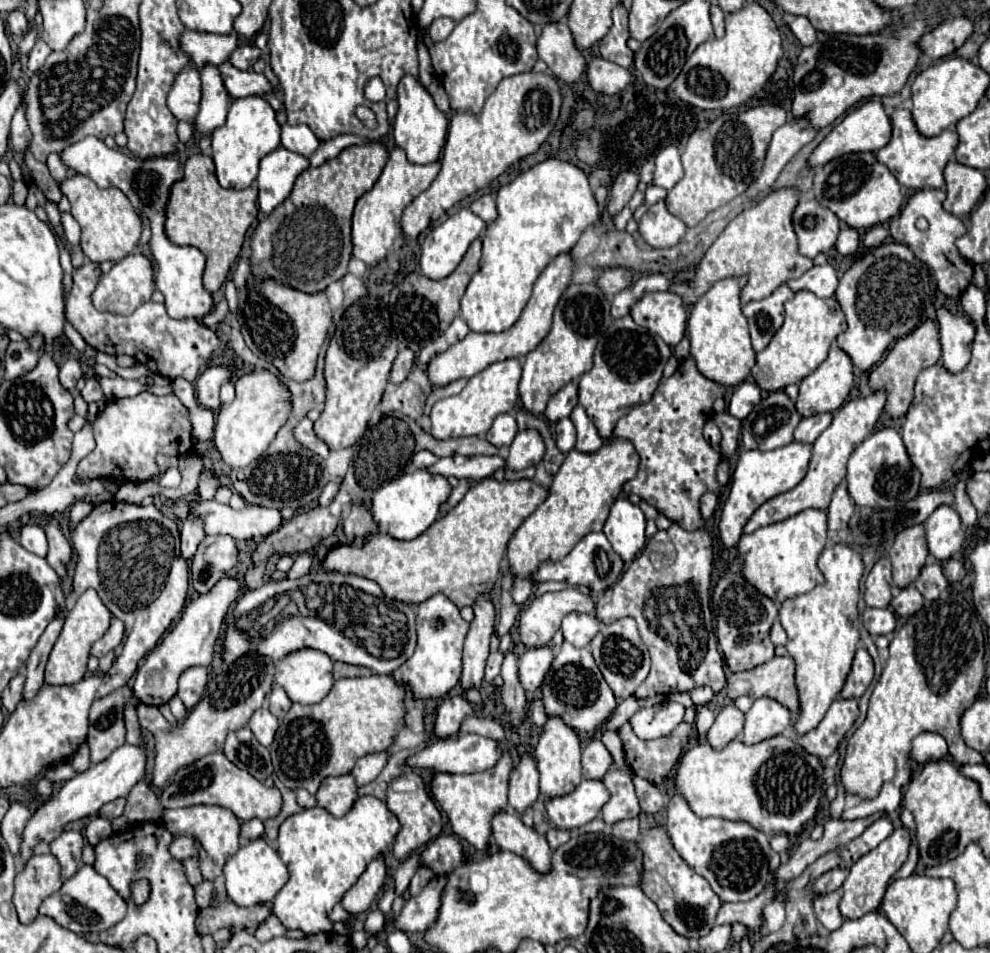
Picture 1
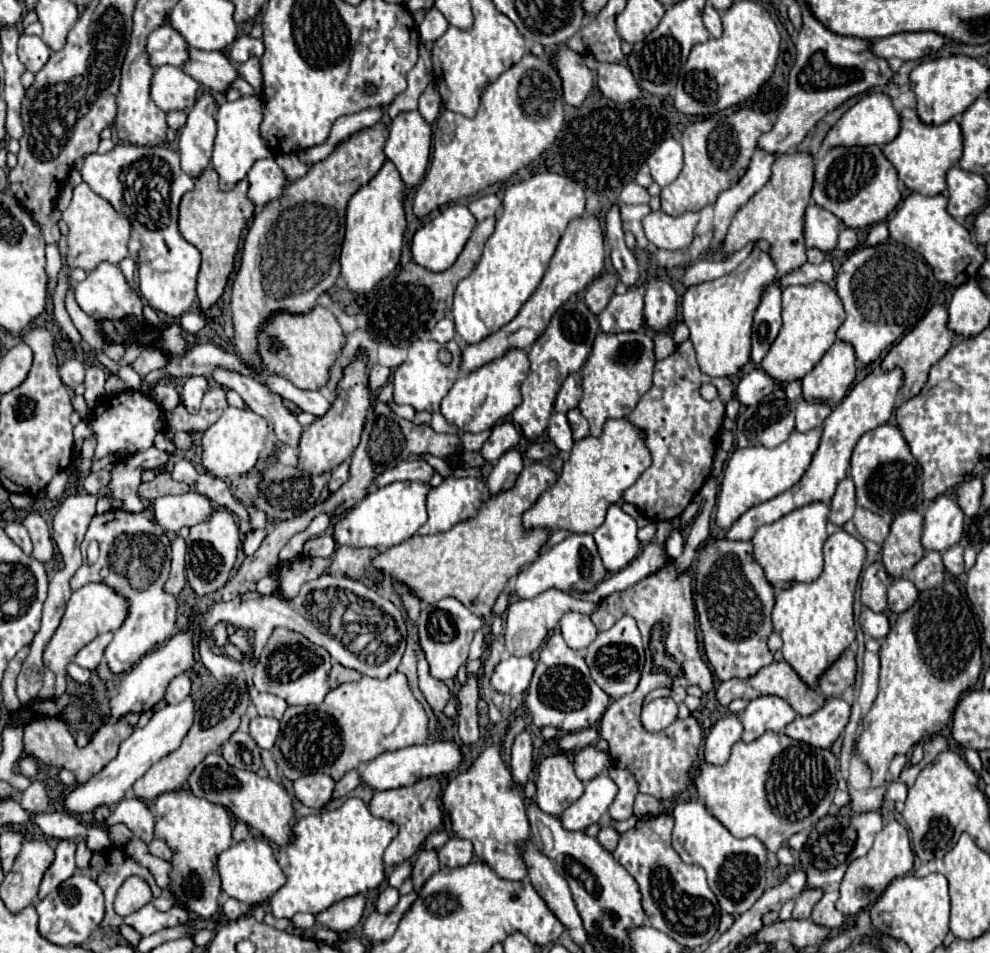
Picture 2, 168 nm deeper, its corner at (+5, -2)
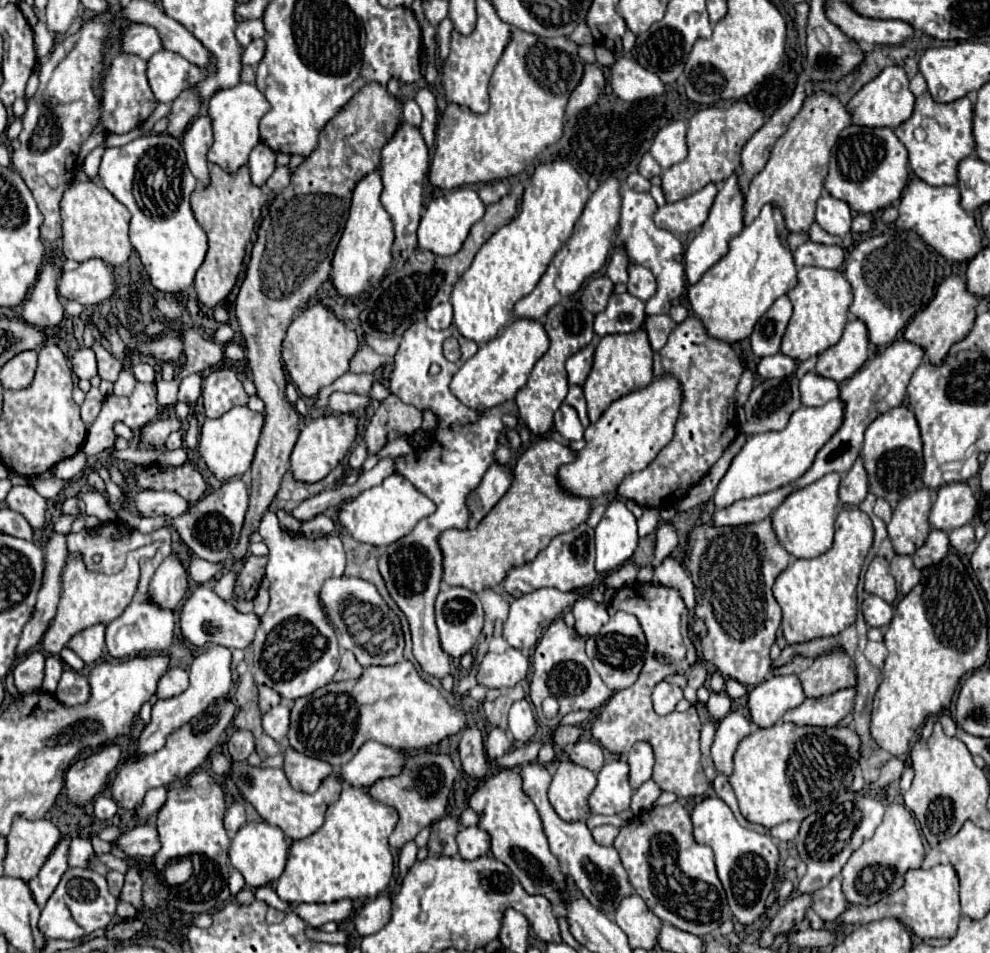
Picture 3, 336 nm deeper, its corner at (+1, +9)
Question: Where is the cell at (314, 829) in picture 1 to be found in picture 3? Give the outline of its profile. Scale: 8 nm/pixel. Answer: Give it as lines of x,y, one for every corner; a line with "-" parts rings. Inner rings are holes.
345,786
339,800
325,812
325,824
311,836
293,842
285,872
277,880
277,896
283,902
337,902
337,900
365,900
379,896
393,878
393,854
389,850
389,836
397,824
397,810
373,800
367,790

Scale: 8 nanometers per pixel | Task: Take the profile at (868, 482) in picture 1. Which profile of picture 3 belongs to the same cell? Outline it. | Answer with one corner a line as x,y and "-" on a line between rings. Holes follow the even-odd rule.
897,406
889,412
877,416
865,432
863,444
863,462
869,474
869,490
885,498
889,504
897,504
901,496
909,496
923,486
923,454
921,454
921,436
919,424
909,406

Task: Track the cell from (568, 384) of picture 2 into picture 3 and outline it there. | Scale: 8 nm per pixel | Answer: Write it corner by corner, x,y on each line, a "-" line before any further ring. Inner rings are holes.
595,342
579,350
567,360
567,374
569,374
569,384
579,384
583,386
585,378
591,372
593,366
593,354
595,354

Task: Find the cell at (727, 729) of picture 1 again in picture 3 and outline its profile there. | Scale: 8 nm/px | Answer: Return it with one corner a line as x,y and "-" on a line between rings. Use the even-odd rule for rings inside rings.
731,712
729,716
725,716
717,724
715,742
711,746
711,756
713,756
715,768
721,774
731,776
731,772
733,772
733,754
735,754
739,742
749,734
751,734
751,722
739,712

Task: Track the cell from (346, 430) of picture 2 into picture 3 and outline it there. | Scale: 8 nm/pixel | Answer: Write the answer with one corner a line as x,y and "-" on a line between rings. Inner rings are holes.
321,416
305,424
305,428
299,434
299,440
291,454
291,474
295,480
313,484
323,480
349,452
353,440
357,436
357,418
355,416

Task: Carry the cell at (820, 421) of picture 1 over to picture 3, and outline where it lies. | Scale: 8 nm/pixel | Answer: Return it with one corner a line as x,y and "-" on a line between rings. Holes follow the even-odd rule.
807,372
799,380
801,402
805,406
821,406
839,396
839,384
831,378
823,378
817,372

